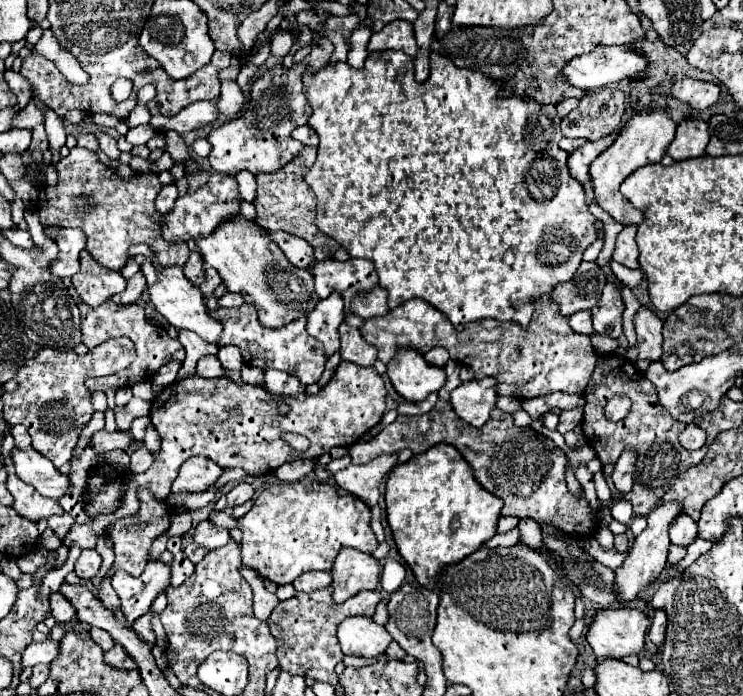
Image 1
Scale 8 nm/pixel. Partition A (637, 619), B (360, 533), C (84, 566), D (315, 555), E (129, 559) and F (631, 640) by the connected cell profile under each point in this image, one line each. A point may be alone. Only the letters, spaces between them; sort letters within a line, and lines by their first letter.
A F
B D
C
E

